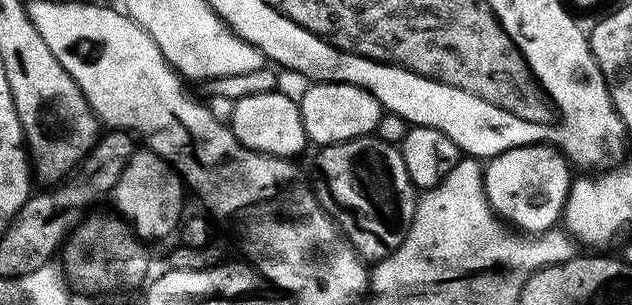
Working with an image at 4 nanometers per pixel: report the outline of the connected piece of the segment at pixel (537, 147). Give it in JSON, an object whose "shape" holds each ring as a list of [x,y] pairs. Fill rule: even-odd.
{"shape":[[[532,143],[492,156],[484,164],[485,192],[496,215],[510,228],[530,236],[558,226],[569,196],[571,164],[549,143]]]}

